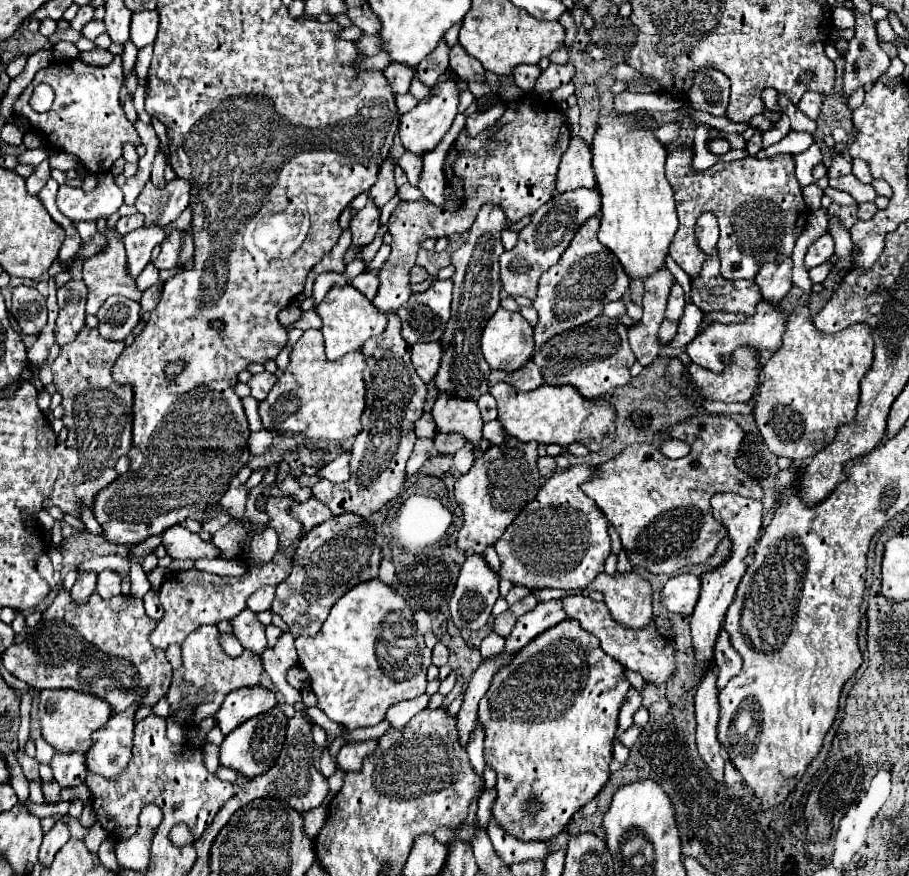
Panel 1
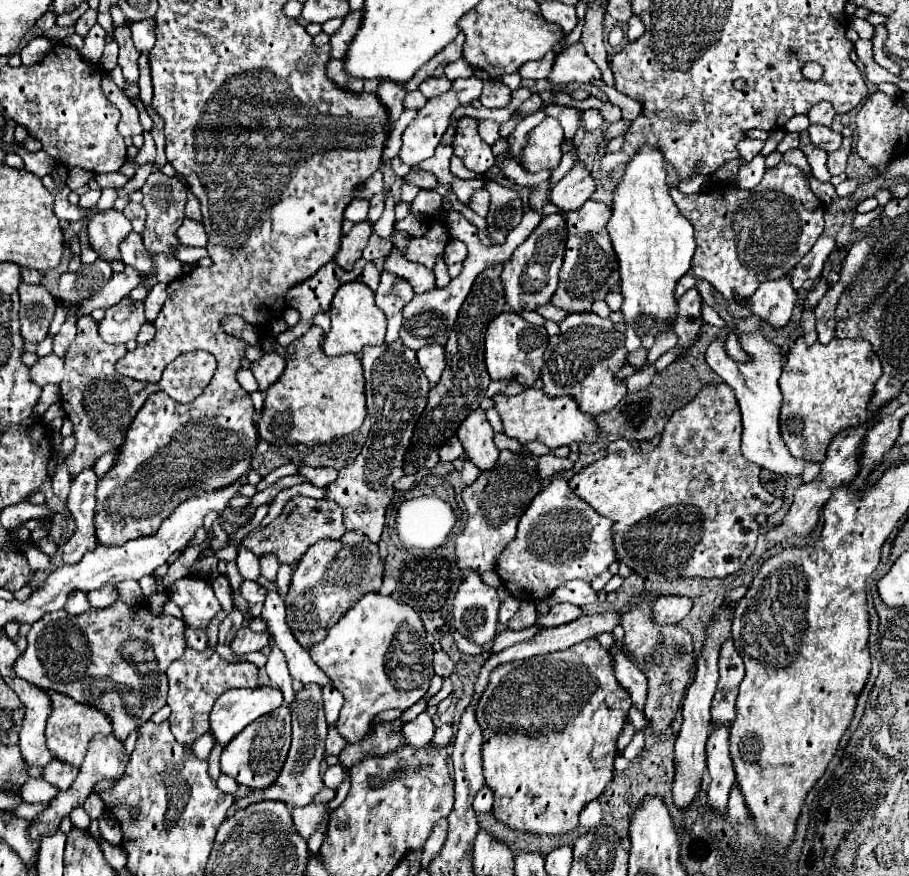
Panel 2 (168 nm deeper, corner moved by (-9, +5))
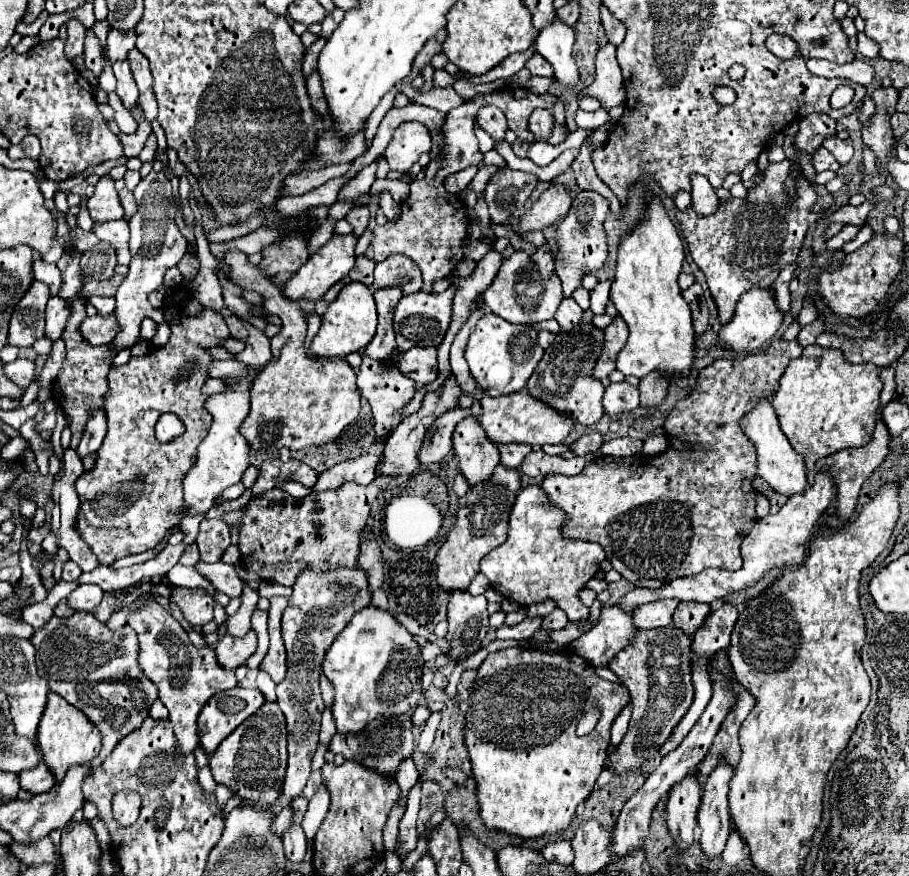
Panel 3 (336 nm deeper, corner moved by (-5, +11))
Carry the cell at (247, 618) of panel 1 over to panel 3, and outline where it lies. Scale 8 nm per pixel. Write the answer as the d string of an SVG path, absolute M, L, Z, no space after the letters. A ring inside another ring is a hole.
M251 629L245 637L225 635L217 641L215 653L219 657L219 665L227 669L235 669L243 665L257 651L257 633Z

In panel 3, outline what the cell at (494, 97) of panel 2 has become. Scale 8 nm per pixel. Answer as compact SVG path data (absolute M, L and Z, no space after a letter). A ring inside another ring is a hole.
M485 105L479 109L477 113L479 117L479 125L495 139L501 141L505 137L505 129L507 129L507 119L503 115L503 111L495 105Z

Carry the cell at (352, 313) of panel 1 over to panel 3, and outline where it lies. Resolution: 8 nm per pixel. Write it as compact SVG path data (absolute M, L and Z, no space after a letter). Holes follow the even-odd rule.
M357 281L347 283L337 295L337 299L327 305L327 311L321 317L319 333L311 343L311 351L325 357L349 355L353 351L363 349L375 337L375 327L377 327L377 311L369 287Z

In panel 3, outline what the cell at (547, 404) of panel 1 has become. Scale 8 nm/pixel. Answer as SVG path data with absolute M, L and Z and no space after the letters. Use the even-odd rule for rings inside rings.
M527 391L503 395L503 397L491 397L483 393L479 403L483 407L483 415L479 417L479 423L493 443L527 443L527 445L537 445L537 447L545 443L557 445L575 427L573 417L569 417L567 413L563 415L563 411L557 411L539 399L533 399Z

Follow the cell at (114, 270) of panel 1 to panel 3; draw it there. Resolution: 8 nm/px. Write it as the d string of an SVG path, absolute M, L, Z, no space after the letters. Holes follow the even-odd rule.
M109 177L99 179L99 183L95 185L93 197L89 197L89 201L87 201L87 209L95 223L105 223L105 221L115 221L115 219L125 217L125 211L119 203L115 185Z

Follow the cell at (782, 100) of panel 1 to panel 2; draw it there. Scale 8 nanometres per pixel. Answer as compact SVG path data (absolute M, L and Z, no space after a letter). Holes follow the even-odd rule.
M811 125L809 127L809 133L811 133L811 141L819 147L819 149L823 149L823 151L827 151L827 153L831 153L831 151L837 151L839 147L841 147L841 135L839 133L835 133L835 131L831 131L829 127L823 127L823 125Z

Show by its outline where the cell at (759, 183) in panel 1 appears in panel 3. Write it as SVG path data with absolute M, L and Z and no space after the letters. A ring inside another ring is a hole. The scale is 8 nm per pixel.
M789 159L769 165L765 179L759 183L759 187L749 189L747 199L731 197L721 201L717 211L711 215L695 213L693 205L689 205L685 211L677 209L681 233L689 245L693 261L707 277L721 323L727 323L733 317L739 297L751 287L773 285L779 271L797 259L807 229L817 221L813 215L817 193L809 181L799 175L799 179L795 179L793 195L785 187L785 181L793 171L791 167L793 163Z

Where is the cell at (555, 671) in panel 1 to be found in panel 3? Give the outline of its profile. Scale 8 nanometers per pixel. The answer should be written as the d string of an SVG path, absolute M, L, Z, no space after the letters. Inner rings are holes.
M511 647L489 653L477 669L465 715L465 743L473 763L473 777L477 781L479 811L489 829L499 829L525 839L567 829L577 805L591 795L595 781L605 767L611 723L629 703L629 693L623 685L601 679L595 673L595 667L573 651L559 653L557 657L561 659L559 667L551 669L551 653L533 647ZM593 707L601 713L597 731L577 737L575 729L579 719Z

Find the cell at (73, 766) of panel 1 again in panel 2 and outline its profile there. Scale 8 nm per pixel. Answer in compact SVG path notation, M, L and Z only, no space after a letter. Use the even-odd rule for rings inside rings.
M51 761L49 765L45 765L41 769L41 777L51 783L53 787L57 787L59 791L65 791L77 777L77 769L75 767L69 767L69 765L63 765L59 761Z

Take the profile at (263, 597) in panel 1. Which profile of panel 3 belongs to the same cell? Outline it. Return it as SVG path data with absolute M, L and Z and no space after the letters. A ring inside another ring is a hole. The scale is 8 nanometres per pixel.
M199 561L195 567L205 579L211 581L211 585L215 589L223 591L229 597L241 597L245 583L235 575L233 565L227 565L223 561L217 561L217 563L203 563L203 561Z

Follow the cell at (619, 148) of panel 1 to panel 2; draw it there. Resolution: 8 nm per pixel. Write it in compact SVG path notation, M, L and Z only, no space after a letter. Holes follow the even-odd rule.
M645 145L629 161L621 183L615 189L613 215L607 231L619 261L619 285L623 295L619 311L625 325L641 337L641 347L651 349L655 337L661 331L669 331L677 319L675 285L691 269L691 259L697 249L693 227L685 217L681 217L669 195L669 187L665 183L665 161L659 149ZM643 315L653 317L653 325L649 329L643 329L637 323Z

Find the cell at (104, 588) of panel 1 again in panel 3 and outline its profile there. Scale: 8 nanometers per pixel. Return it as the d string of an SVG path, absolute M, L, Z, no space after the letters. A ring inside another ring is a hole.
M79 585L69 597L69 607L75 611L91 611L103 599L103 589L99 585Z

